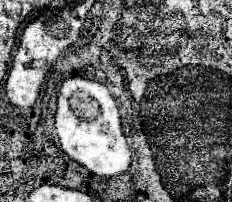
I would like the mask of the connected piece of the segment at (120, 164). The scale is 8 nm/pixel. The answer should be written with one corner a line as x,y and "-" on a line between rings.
79,76
67,78
59,90
55,126
61,150
69,158
83,164
89,172
109,178
129,170
133,152
123,132
123,122
117,110
117,102
103,84

